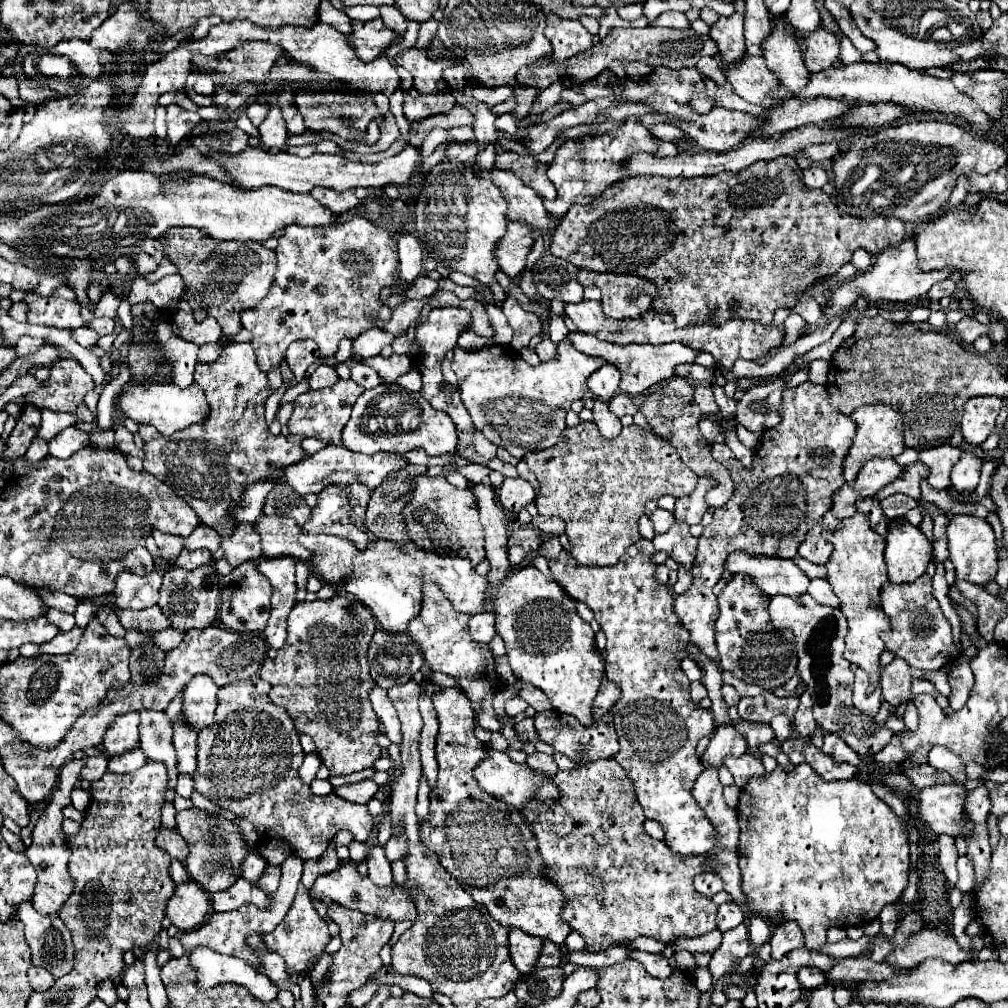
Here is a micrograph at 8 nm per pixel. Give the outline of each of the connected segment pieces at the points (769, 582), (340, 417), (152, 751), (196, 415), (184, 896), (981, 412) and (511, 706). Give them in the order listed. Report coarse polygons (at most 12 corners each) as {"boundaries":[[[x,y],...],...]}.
{"boundaries":[[[736,550],[726,570],[746,572],[770,596],[800,596],[810,578],[792,560]],[[340,380],[296,398],[290,432],[340,442],[362,386]],[[140,712],[140,748],[166,764],[168,786],[178,768],[172,724],[164,712]],[[194,382],[124,388],[116,406],[170,436],[208,416]],[[196,882],[174,888],[166,916],[180,932],[208,914],[208,892]],[[998,396],[968,400],[960,424],[964,440],[986,442],[996,426]],[[520,696],[506,702],[506,716],[514,718],[528,708]]]}

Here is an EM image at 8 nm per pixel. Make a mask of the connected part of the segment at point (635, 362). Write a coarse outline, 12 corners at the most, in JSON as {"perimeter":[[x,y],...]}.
{"perimeter":[[584,332],[568,338],[622,372],[620,392],[644,394],[670,380],[692,348],[672,342],[610,344]]}

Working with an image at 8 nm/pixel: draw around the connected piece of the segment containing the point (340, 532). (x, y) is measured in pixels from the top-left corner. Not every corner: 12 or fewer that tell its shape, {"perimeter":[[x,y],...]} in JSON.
{"perimeter":[[328,486],[304,532],[334,534],[366,550],[366,532],[354,530],[346,486]]}

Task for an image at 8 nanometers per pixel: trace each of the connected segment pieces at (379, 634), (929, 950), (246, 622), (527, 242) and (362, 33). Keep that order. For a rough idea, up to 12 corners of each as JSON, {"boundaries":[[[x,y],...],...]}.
{"boundaries":[[[376,630],[368,664],[376,676],[414,676],[420,648],[406,632]],[[924,928],[906,948],[886,958],[904,970],[928,958],[960,964],[976,958],[982,946],[966,952],[952,934]],[[254,562],[222,578],[220,622],[262,632],[270,582]],[[508,222],[498,264],[508,278],[526,268],[534,230]],[[382,18],[352,20],[348,40],[364,62],[376,60],[396,36]]]}

